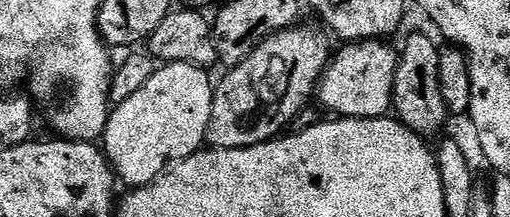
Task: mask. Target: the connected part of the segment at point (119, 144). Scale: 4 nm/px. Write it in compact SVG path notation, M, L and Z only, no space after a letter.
M171 61L162 64L153 72L151 79L131 99L116 106L109 114L109 122L105 125L103 152L116 176L126 181L126 186L136 187L150 185L159 174L175 161L182 161L198 152L206 144L205 133L209 129L209 121L213 116L214 82L200 65L189 65L186 61Z

